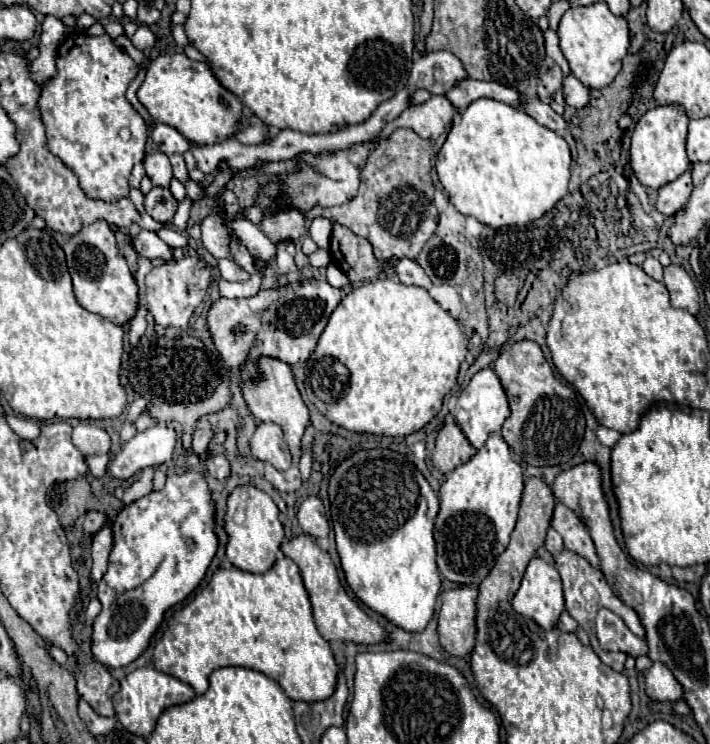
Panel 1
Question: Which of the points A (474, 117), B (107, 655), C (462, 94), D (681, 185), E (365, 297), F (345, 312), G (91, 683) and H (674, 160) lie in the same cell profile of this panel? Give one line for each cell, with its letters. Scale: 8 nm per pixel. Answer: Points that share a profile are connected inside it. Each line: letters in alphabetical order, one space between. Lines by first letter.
A
B
C
D
E F
G
H

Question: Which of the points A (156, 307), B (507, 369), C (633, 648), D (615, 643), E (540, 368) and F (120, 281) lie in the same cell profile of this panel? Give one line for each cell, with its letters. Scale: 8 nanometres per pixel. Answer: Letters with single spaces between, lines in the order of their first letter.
A
B E
C D
F

